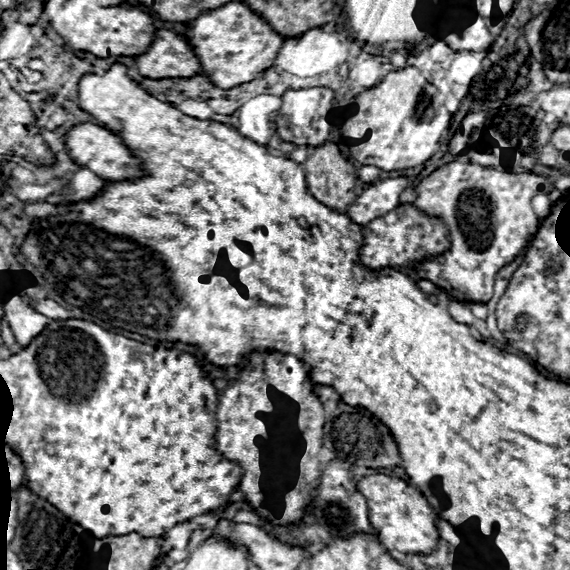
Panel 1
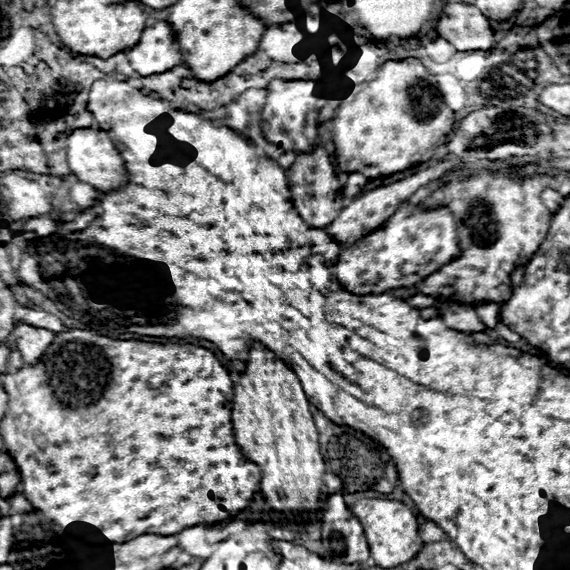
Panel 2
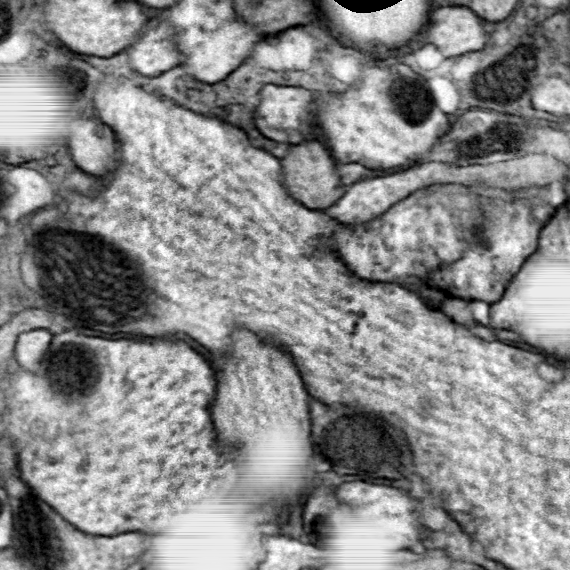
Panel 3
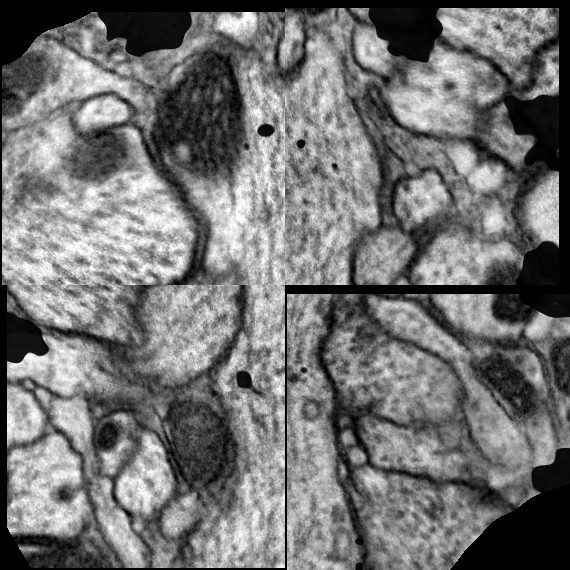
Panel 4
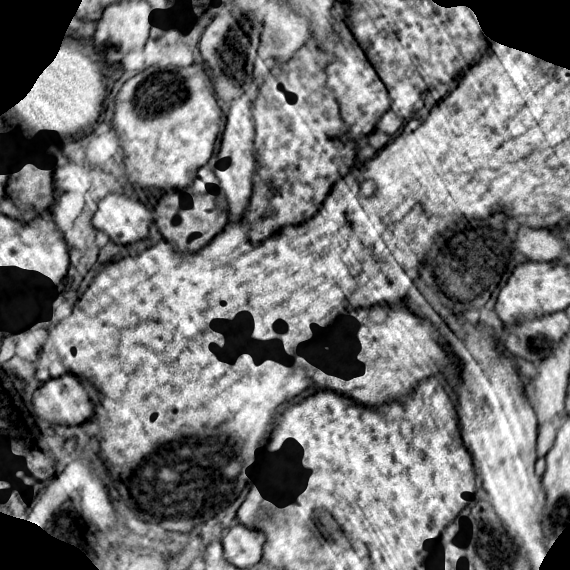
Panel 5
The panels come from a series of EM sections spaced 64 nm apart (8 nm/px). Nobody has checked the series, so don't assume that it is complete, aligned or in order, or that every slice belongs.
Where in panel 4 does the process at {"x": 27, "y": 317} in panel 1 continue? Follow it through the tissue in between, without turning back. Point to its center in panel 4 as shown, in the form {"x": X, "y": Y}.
{"x": 99, "y": 113}

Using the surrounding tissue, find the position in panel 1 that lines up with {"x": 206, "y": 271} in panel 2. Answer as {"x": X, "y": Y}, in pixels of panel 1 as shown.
{"x": 205, "y": 259}

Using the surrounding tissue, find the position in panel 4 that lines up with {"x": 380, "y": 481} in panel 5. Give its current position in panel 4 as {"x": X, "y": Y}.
{"x": 53, "y": 258}

